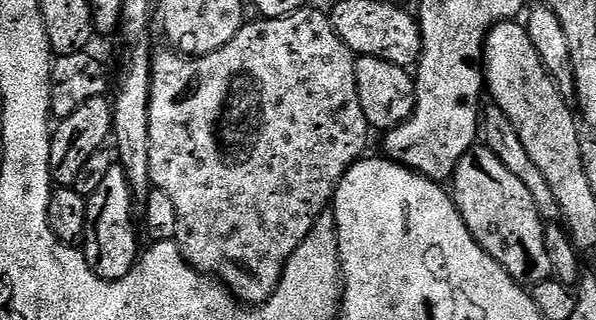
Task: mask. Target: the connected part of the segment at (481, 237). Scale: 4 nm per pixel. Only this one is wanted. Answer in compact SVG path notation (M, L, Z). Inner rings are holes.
M475 145L459 161L451 180L453 204L459 209L471 237L522 287L532 289L553 273L547 258L545 228L541 215L531 201L531 193L491 149Z

